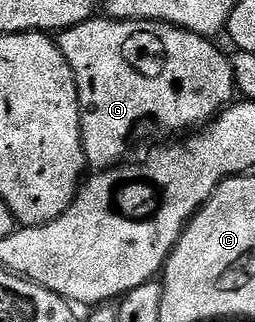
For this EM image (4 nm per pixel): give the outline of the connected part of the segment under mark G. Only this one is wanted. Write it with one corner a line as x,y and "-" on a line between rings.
95,17
61,32
56,42
78,83
78,104
82,107
82,148
87,164
94,169
119,166
129,156
126,154
130,151
130,142
138,130
146,135
189,132
217,119
236,99
231,56
218,51
214,44
217,42
207,36
173,27
170,23

